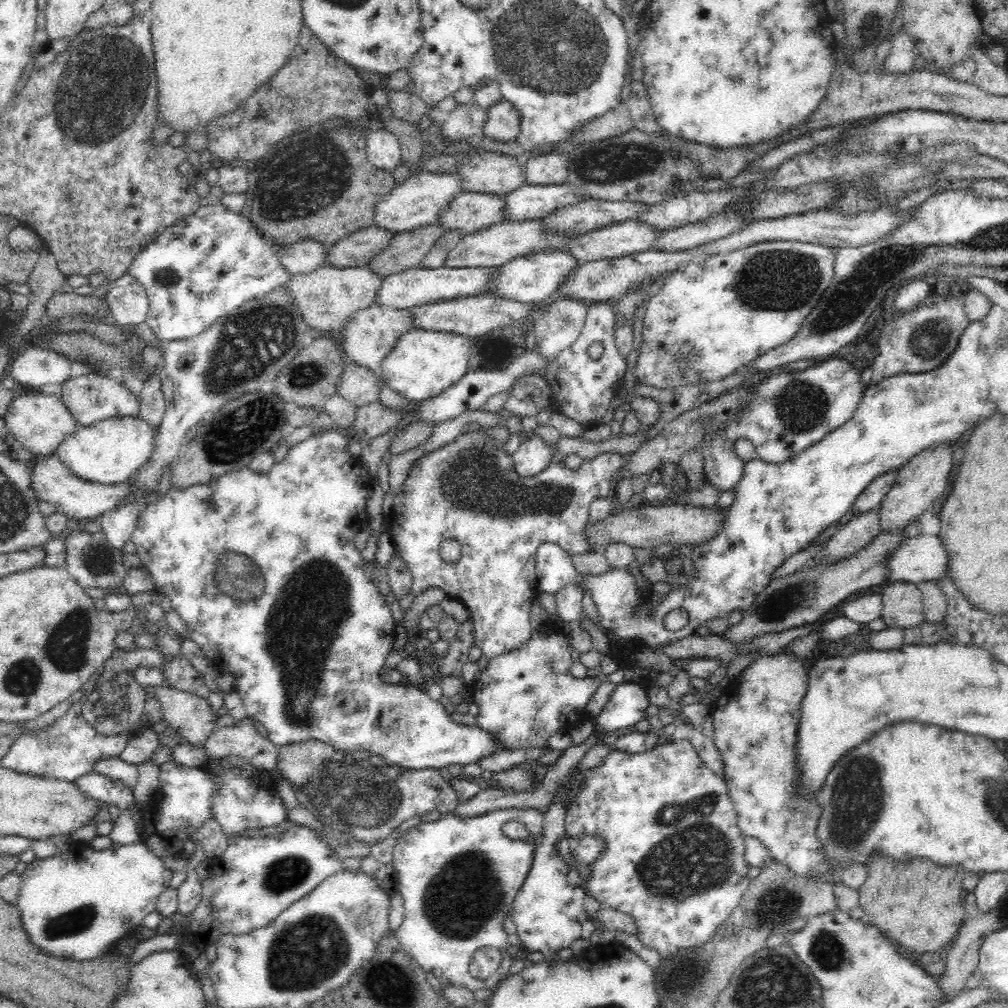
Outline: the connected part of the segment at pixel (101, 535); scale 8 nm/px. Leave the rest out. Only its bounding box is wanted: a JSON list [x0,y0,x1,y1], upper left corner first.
[65,528,128,591]

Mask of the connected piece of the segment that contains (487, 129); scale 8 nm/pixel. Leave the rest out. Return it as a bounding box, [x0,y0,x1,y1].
[482,99,521,140]

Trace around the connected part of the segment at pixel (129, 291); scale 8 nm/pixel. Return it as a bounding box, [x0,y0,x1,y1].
[105,273,149,326]

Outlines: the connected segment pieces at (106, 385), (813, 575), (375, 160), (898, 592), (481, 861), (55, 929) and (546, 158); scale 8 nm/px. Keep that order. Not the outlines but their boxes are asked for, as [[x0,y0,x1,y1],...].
[[61,373,139,427],[718,525,914,648],[366,125,403,172],[882,582,925,629],[387,806,543,991],[16,841,173,961],[524,152,568,185]]

